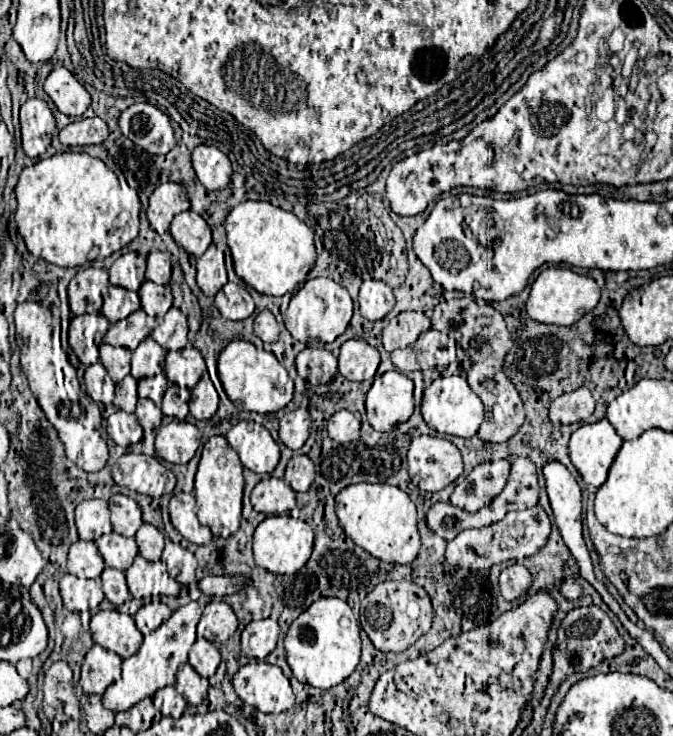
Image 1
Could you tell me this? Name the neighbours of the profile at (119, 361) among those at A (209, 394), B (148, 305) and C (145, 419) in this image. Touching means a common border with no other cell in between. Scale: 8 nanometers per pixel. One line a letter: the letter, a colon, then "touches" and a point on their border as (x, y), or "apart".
A: apart
B: apart
C: apart

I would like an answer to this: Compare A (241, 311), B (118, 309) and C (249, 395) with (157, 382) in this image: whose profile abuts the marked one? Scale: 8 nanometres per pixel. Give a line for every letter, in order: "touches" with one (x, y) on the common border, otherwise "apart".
A: apart
B: apart
C: apart

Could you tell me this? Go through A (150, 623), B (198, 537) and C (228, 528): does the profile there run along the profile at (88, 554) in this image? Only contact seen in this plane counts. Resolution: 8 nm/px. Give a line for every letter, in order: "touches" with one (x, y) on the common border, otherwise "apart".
A: apart
B: apart
C: apart

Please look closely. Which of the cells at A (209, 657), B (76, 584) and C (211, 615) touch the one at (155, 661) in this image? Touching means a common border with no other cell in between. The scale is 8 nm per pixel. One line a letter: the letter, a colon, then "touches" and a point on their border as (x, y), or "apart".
A: touches (190, 648)
B: apart
C: touches (198, 622)

